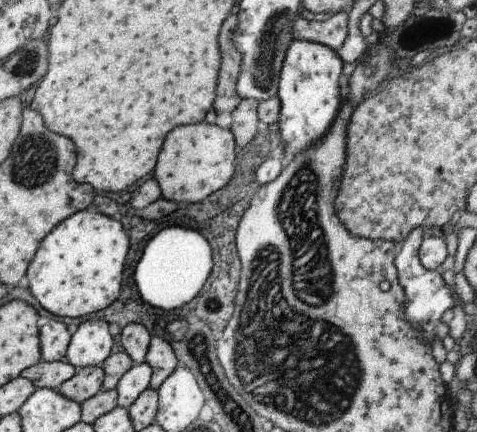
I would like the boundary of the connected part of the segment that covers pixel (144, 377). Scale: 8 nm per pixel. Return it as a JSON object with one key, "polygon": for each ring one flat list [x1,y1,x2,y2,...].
{"polygon":[[145,363,133,365,129,370,126,370,118,383,116,384,116,405,119,408,128,409,134,400,140,396,146,388,151,378,150,366]]}

